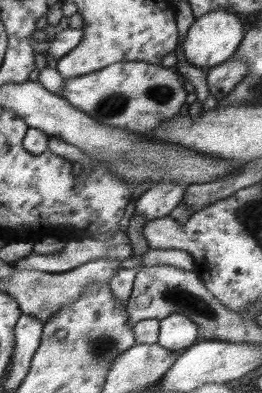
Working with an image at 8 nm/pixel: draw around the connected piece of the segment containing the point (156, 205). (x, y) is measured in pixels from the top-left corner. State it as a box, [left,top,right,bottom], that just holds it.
[134,184,186,221]

